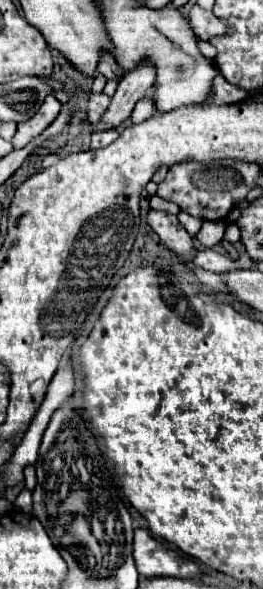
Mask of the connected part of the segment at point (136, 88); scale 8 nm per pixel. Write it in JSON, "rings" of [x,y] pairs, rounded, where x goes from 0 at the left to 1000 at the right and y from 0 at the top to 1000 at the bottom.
{"rings":[[[540,109],[517,119],[479,122],[479,129],[449,143],[441,160],[426,163],[426,173],[418,173],[403,194],[388,197],[388,207],[373,214],[342,214],[327,224],[357,228],[357,224],[449,217],[471,204],[494,200],[510,177],[532,166],[570,160],[570,153],[586,146],[586,132],[593,132],[593,122],[570,109]]]}

